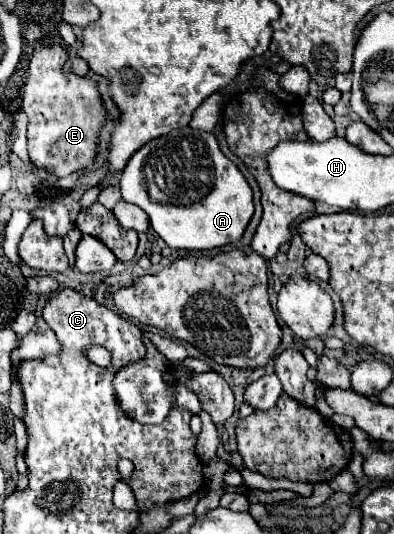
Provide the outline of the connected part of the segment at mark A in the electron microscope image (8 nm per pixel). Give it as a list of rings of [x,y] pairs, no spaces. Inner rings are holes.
[[[191,127],[171,131],[143,145],[129,159],[119,185],[123,199],[133,205],[139,205],[149,215],[155,233],[173,249],[199,251],[237,243],[253,217],[253,193],[243,173],[221,153],[213,133]]]

